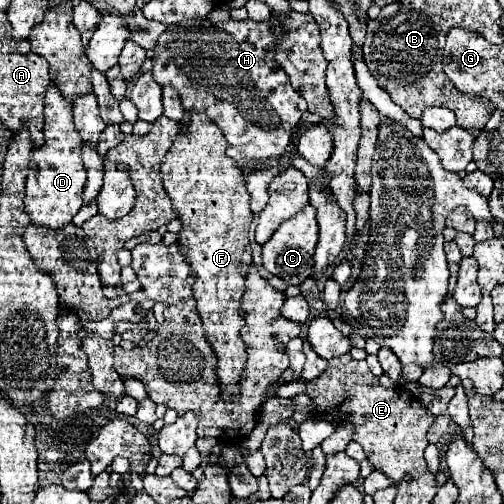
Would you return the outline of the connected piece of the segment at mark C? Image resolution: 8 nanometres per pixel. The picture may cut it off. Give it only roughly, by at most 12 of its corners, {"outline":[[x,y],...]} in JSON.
{"outline":[[315,207],[263,245],[263,267],[289,285],[313,275]]}

